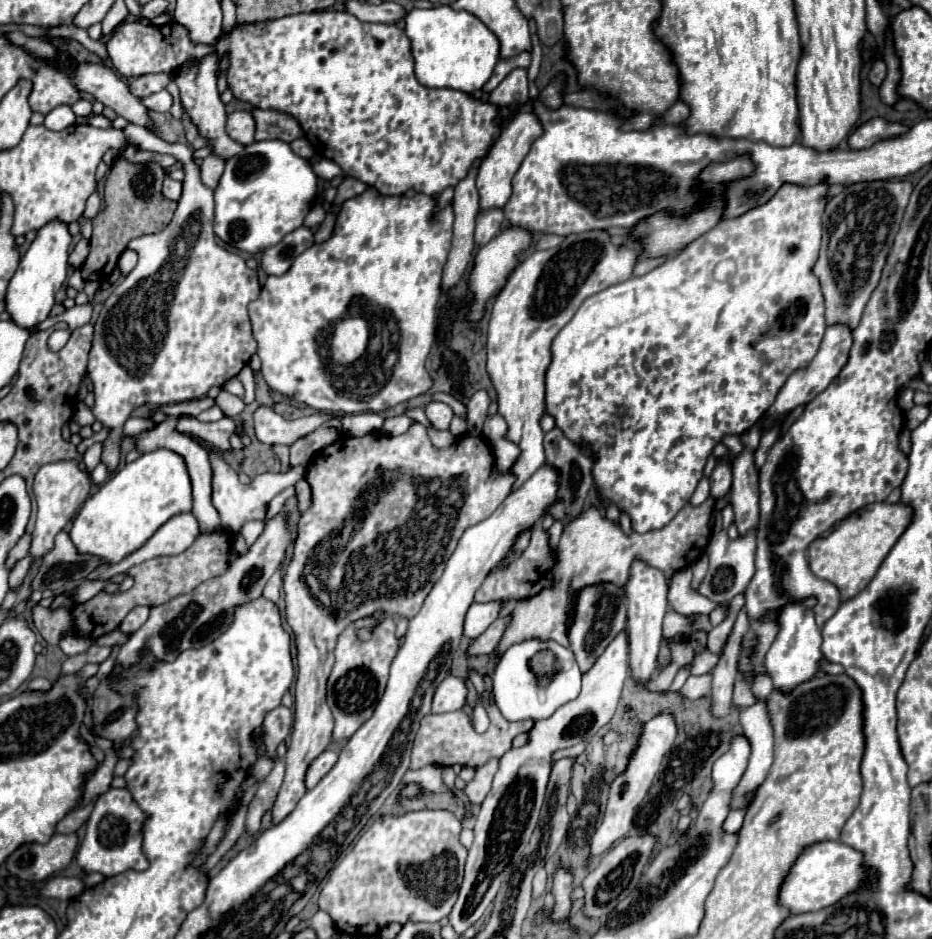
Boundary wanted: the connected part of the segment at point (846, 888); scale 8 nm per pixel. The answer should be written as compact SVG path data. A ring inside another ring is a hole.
M819 841L813 845L807 845L793 867L789 869L785 881L779 887L777 901L789 913L809 913L809 911L819 911L825 907L835 905L839 897L845 897L847 893L855 891L861 887L865 881L867 871L863 869L863 855L849 845L843 845L841 841Z

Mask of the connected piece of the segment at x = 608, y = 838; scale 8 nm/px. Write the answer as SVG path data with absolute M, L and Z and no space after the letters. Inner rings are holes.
M657 715L653 717L649 723L645 723L643 727L643 735L639 741L639 747L635 751L635 755L631 757L631 763L627 767L627 771L623 775L619 775L613 783L611 783L611 791L609 791L609 801L607 801L607 811L603 817L603 823L599 825L599 829L593 835L591 841L591 855L603 855L615 841L623 839L627 835L627 831L633 825L633 817L635 817L635 809L641 805L641 801L645 799L649 787L655 781L655 775L661 767L661 761L665 757L665 753L671 749L673 741L677 735L677 727L675 727L675 719L671 715Z

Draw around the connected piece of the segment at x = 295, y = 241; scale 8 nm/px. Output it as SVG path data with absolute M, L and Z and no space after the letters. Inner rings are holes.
M299 227L287 233L277 245L263 251L261 267L267 275L283 275L289 271L295 257L313 245L313 233L307 227Z

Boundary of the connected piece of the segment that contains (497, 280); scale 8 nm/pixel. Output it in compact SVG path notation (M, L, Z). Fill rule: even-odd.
M511 227L481 247L471 273L471 289L475 289L475 297L479 297L479 309L483 309L487 299L505 285L507 275L517 263L517 257L529 247L529 243L529 231Z

